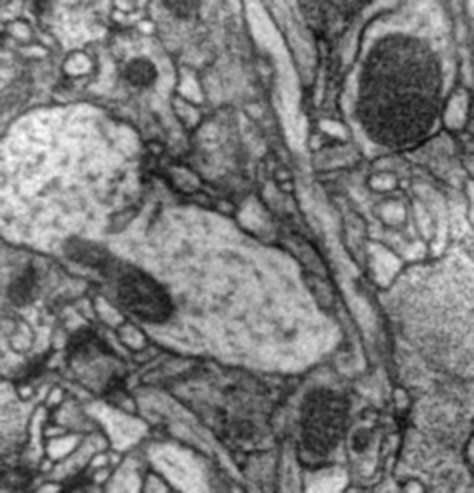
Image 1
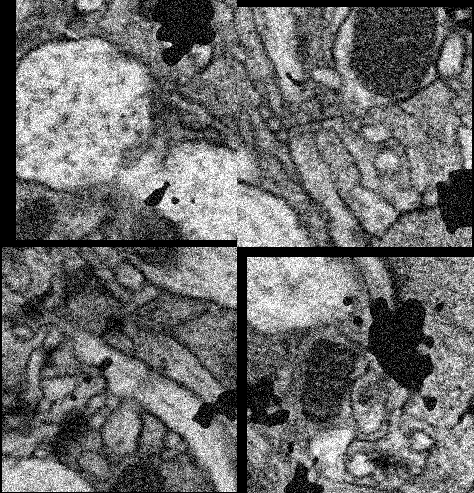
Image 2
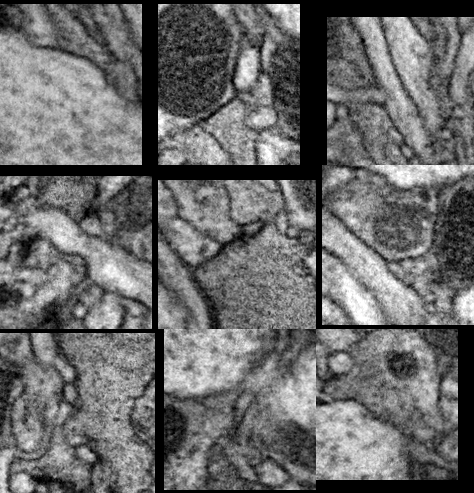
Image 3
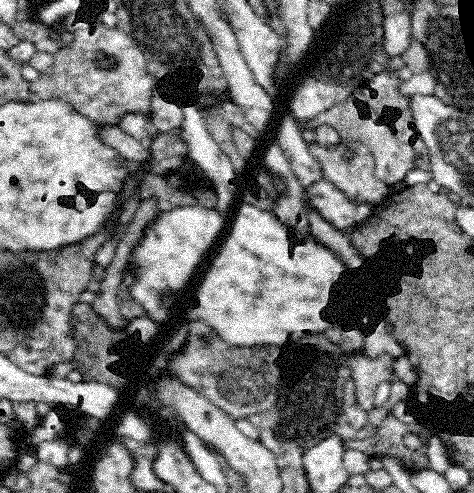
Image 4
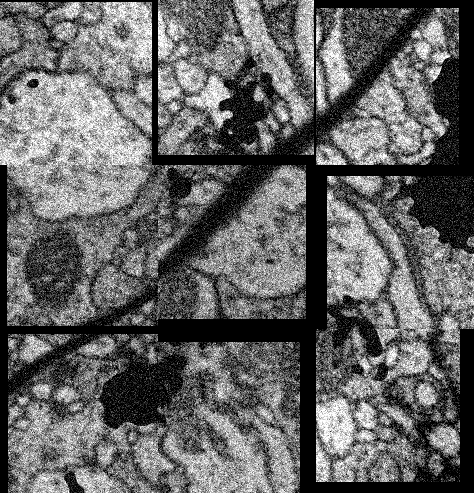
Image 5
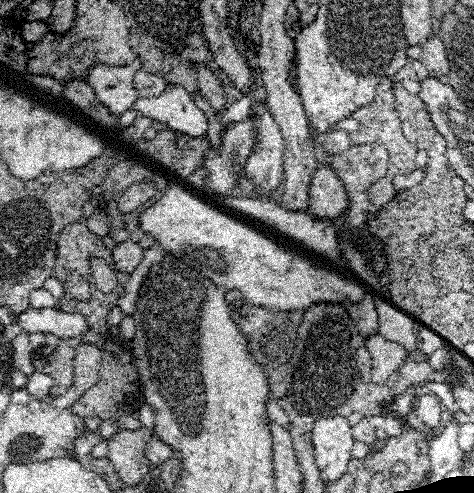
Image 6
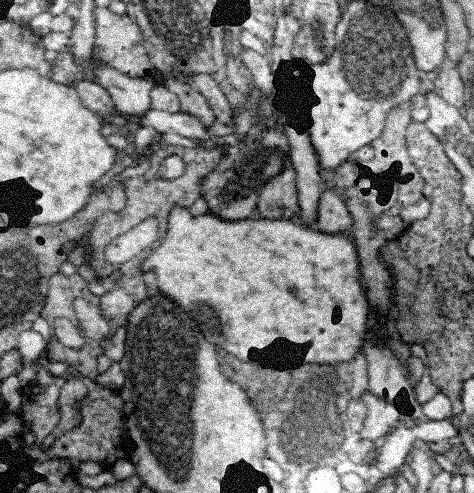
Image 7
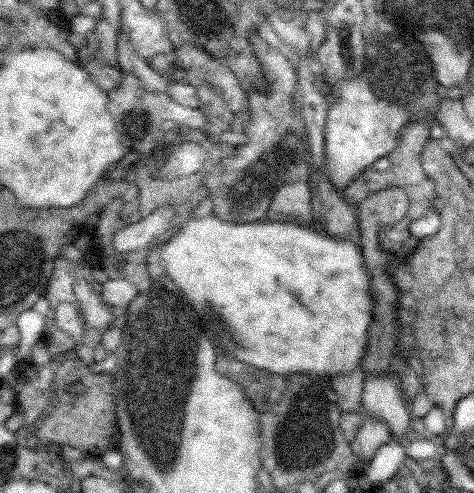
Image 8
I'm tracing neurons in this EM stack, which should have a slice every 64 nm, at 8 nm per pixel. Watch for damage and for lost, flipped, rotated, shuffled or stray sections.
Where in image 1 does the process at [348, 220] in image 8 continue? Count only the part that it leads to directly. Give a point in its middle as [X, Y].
[384, 263]

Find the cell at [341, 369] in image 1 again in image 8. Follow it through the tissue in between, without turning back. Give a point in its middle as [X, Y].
[350, 388]

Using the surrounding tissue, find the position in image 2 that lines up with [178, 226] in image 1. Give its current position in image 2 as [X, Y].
[190, 162]

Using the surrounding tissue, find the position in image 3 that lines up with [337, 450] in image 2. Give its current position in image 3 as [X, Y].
[0, 470]

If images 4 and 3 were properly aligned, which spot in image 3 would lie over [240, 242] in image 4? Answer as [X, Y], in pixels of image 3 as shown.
[71, 95]

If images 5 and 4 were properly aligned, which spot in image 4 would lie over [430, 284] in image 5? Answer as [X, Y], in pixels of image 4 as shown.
[395, 311]

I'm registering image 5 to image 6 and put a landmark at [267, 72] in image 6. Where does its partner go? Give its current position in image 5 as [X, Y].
[302, 72]

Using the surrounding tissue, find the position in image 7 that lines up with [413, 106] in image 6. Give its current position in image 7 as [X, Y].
[426, 136]

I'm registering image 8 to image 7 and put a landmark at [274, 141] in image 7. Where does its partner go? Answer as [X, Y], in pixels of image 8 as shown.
[291, 145]

